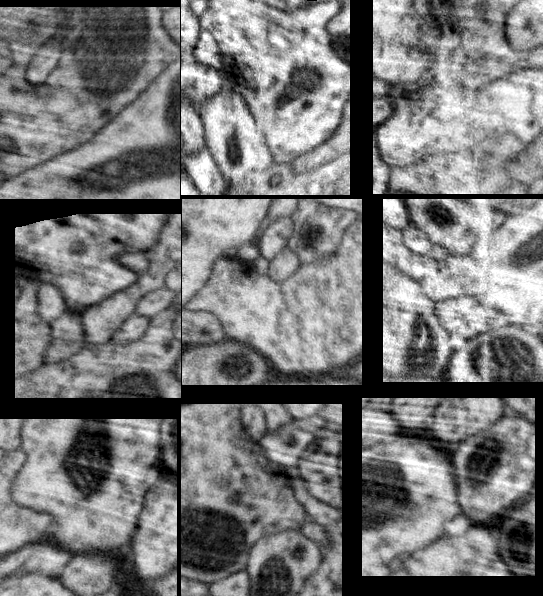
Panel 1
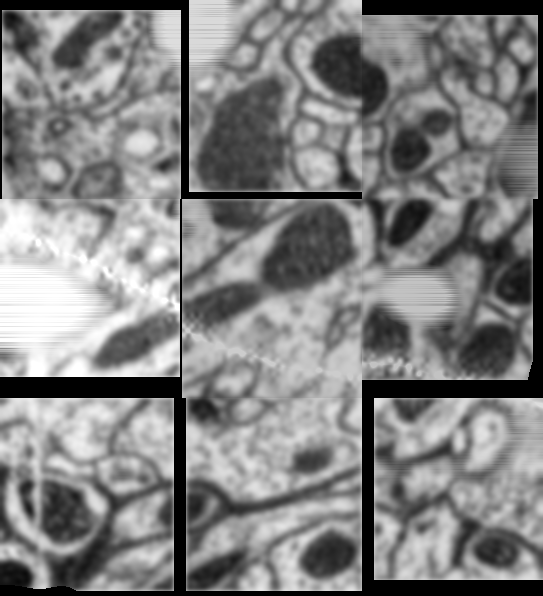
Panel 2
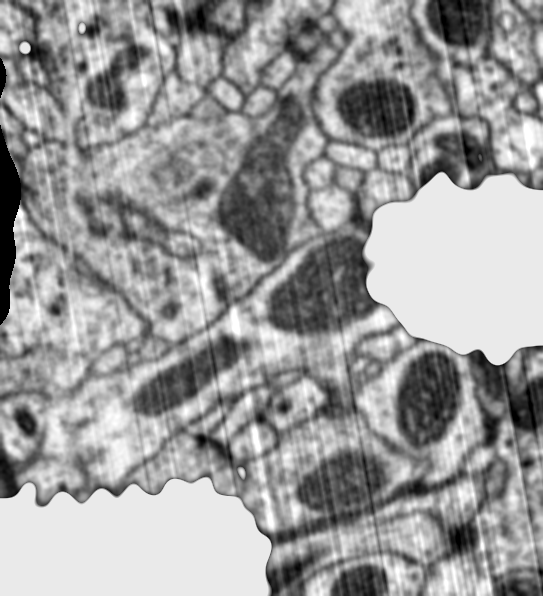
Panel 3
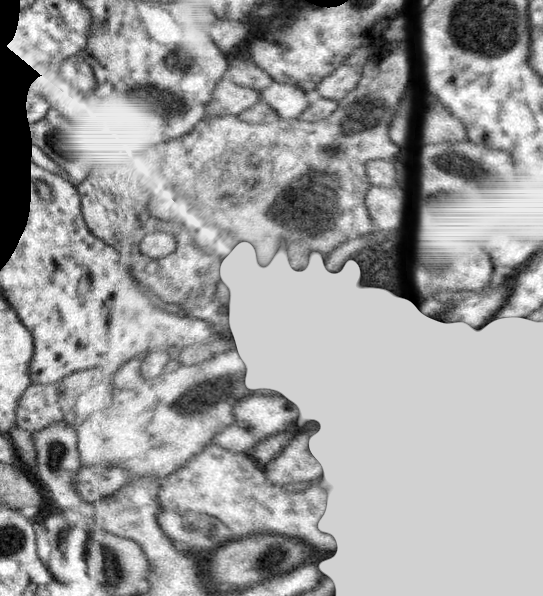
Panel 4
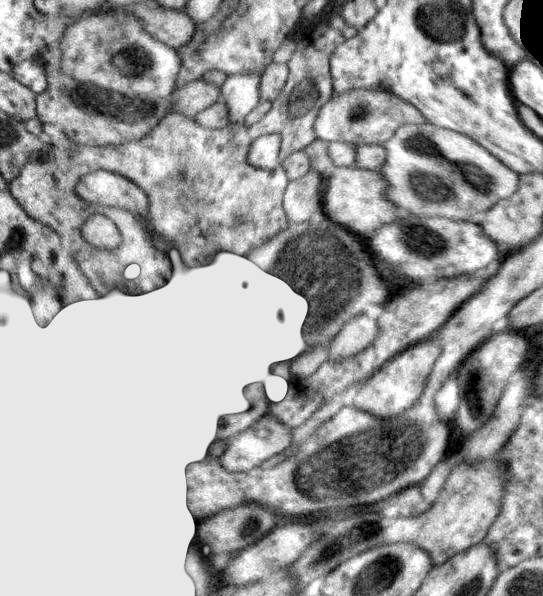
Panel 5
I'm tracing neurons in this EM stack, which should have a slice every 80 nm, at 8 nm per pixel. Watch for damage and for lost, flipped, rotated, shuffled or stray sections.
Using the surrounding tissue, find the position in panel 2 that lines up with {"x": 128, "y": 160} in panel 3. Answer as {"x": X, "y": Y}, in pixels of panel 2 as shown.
{"x": 100, "y": 130}

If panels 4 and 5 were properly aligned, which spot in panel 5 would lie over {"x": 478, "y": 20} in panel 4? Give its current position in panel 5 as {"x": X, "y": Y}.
{"x": 430, "y": 12}

